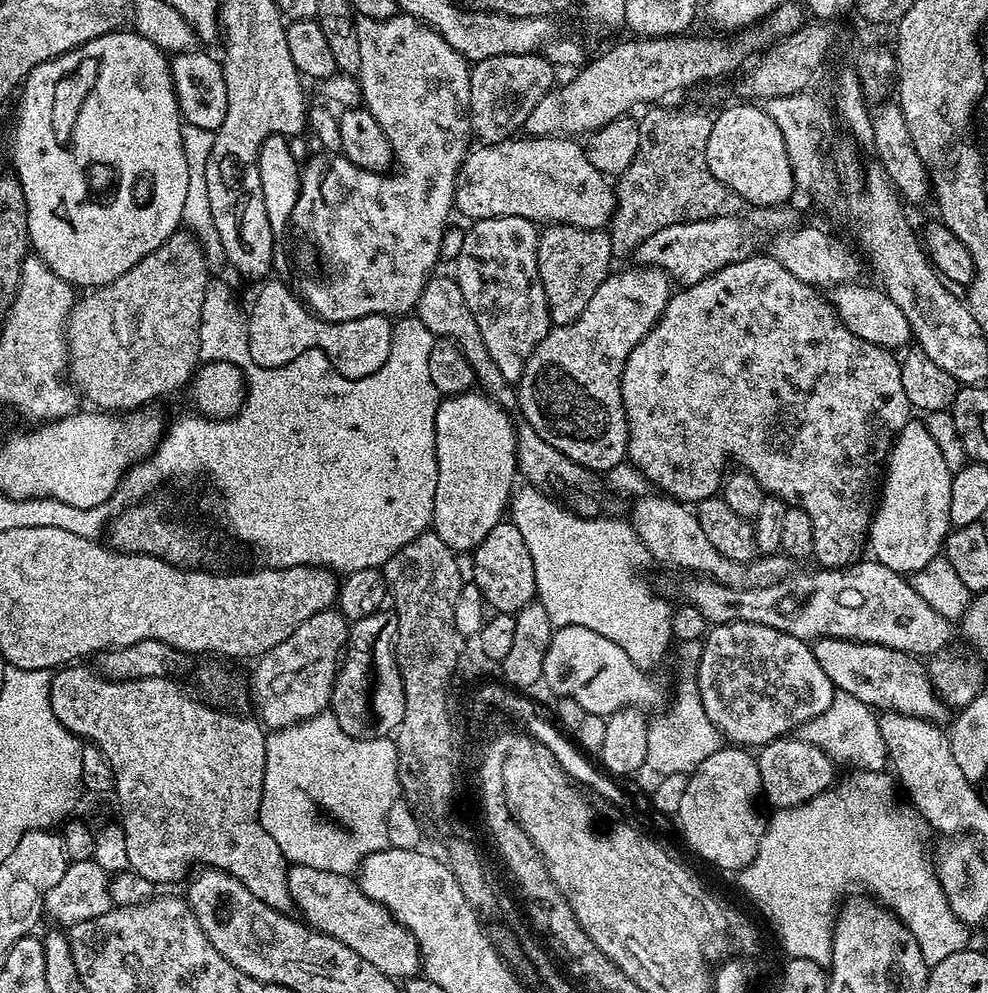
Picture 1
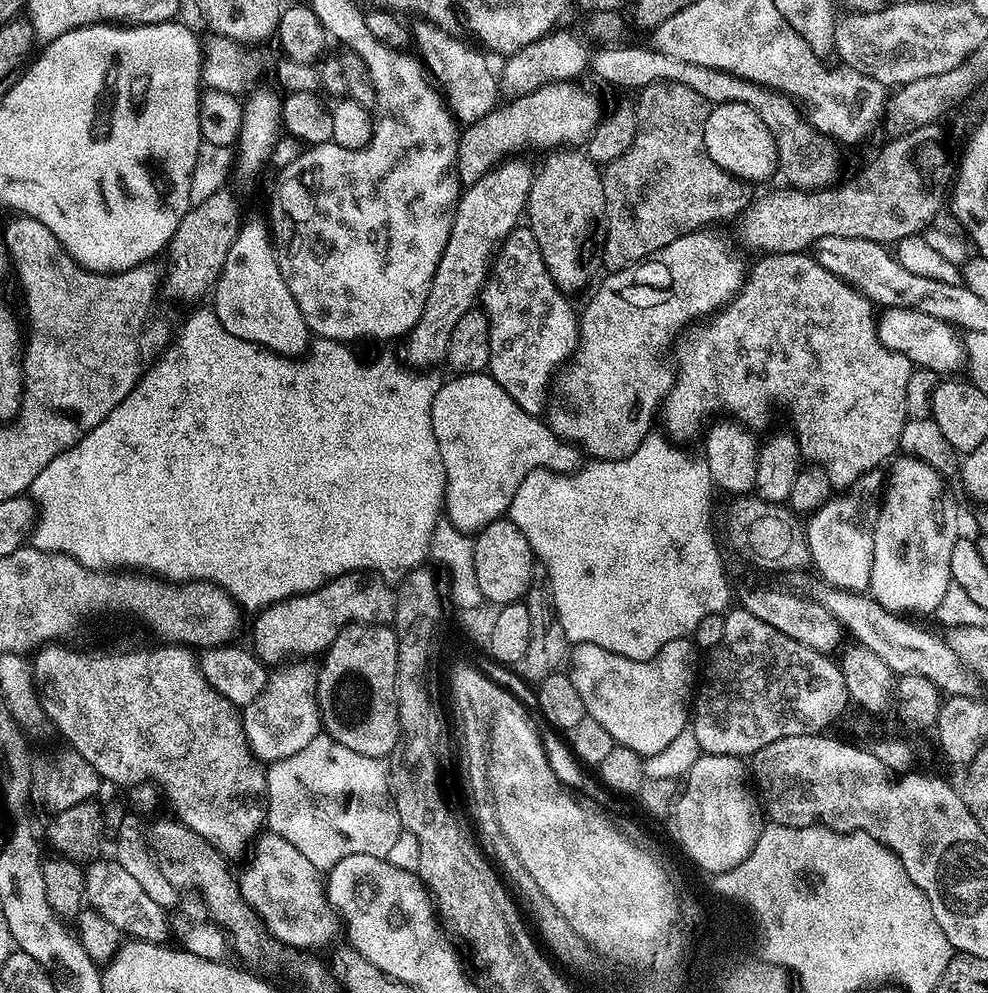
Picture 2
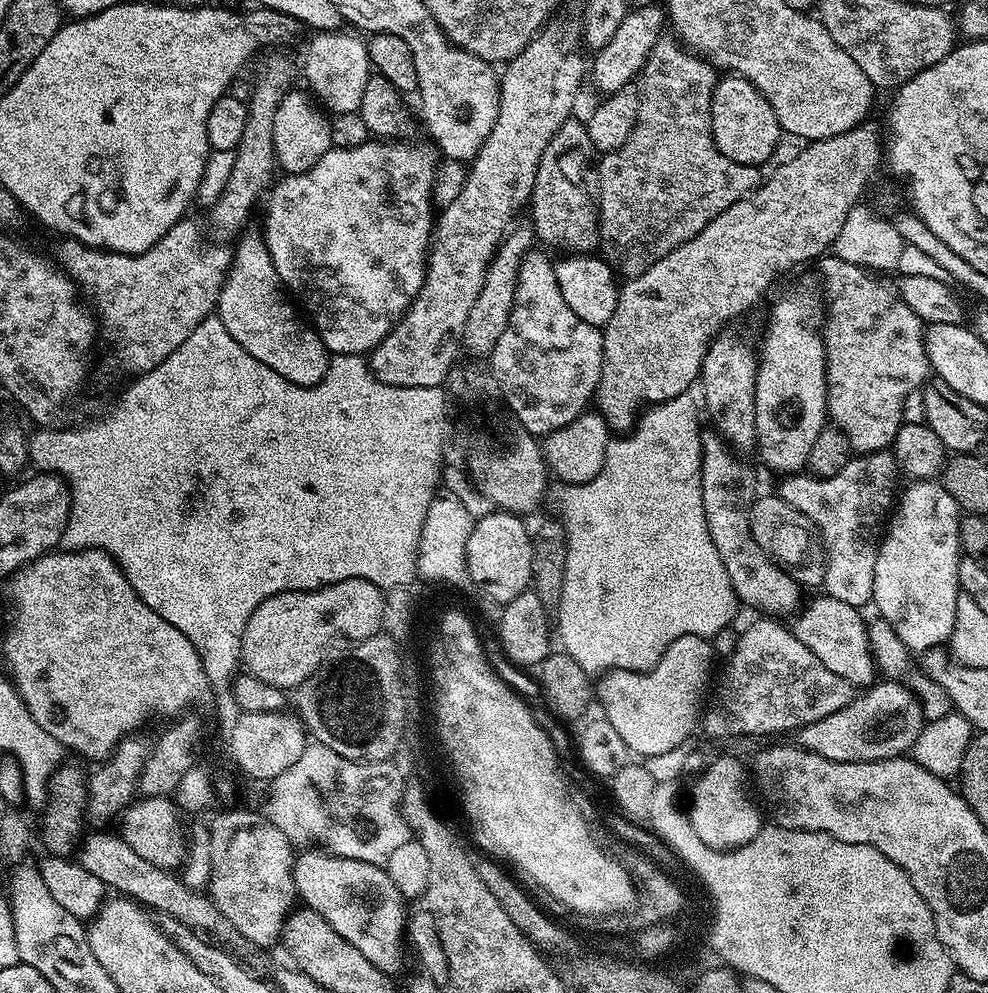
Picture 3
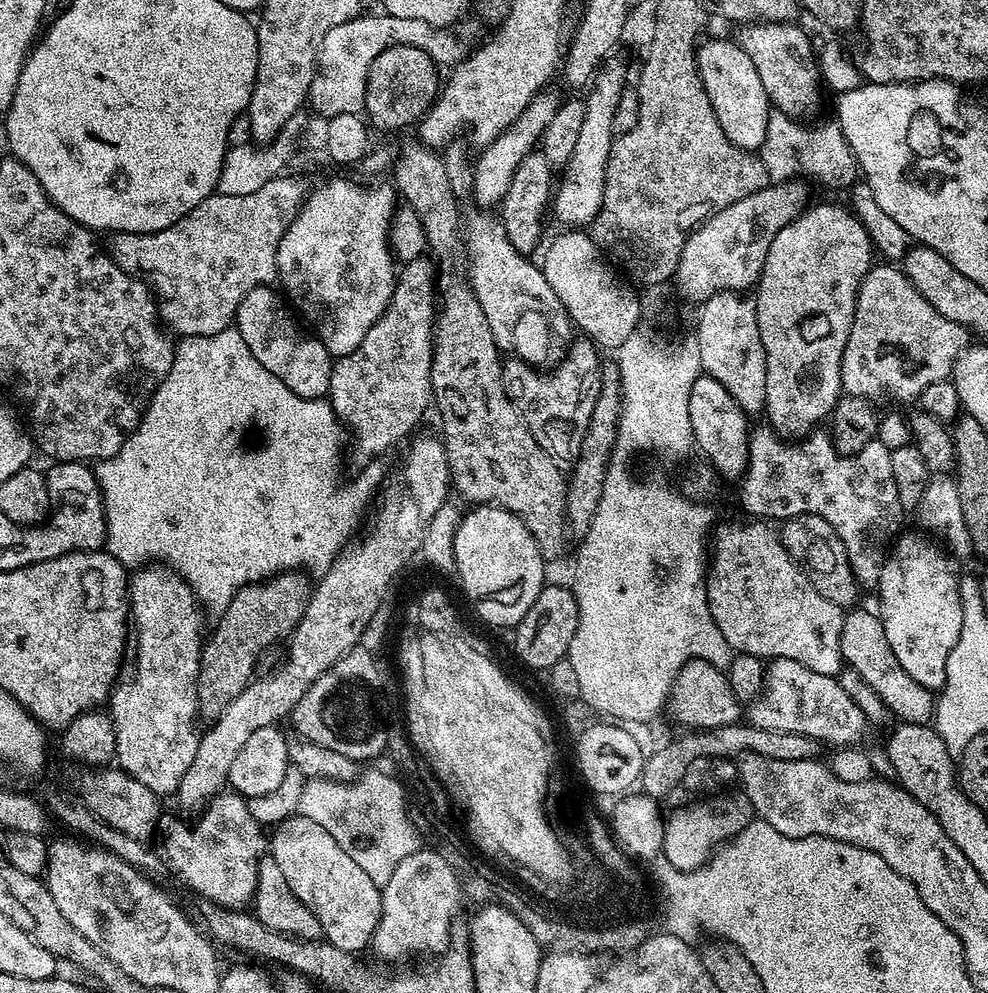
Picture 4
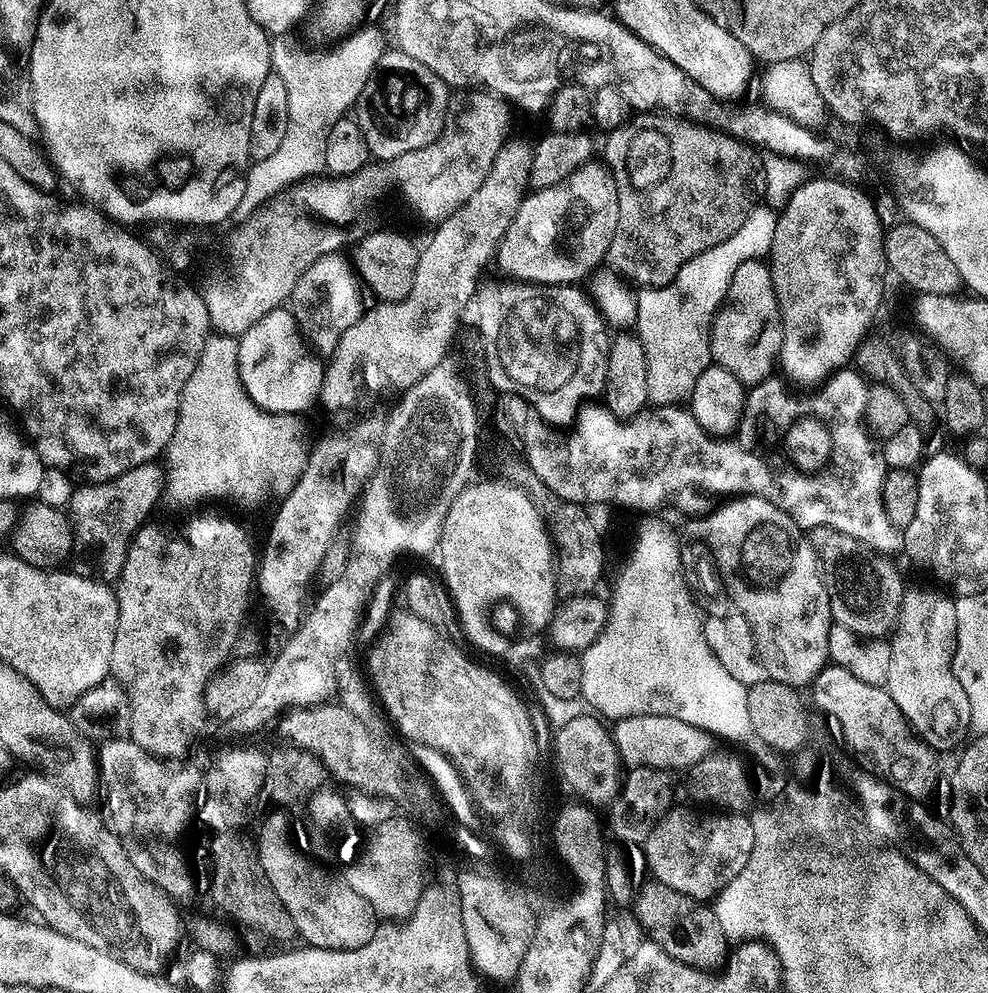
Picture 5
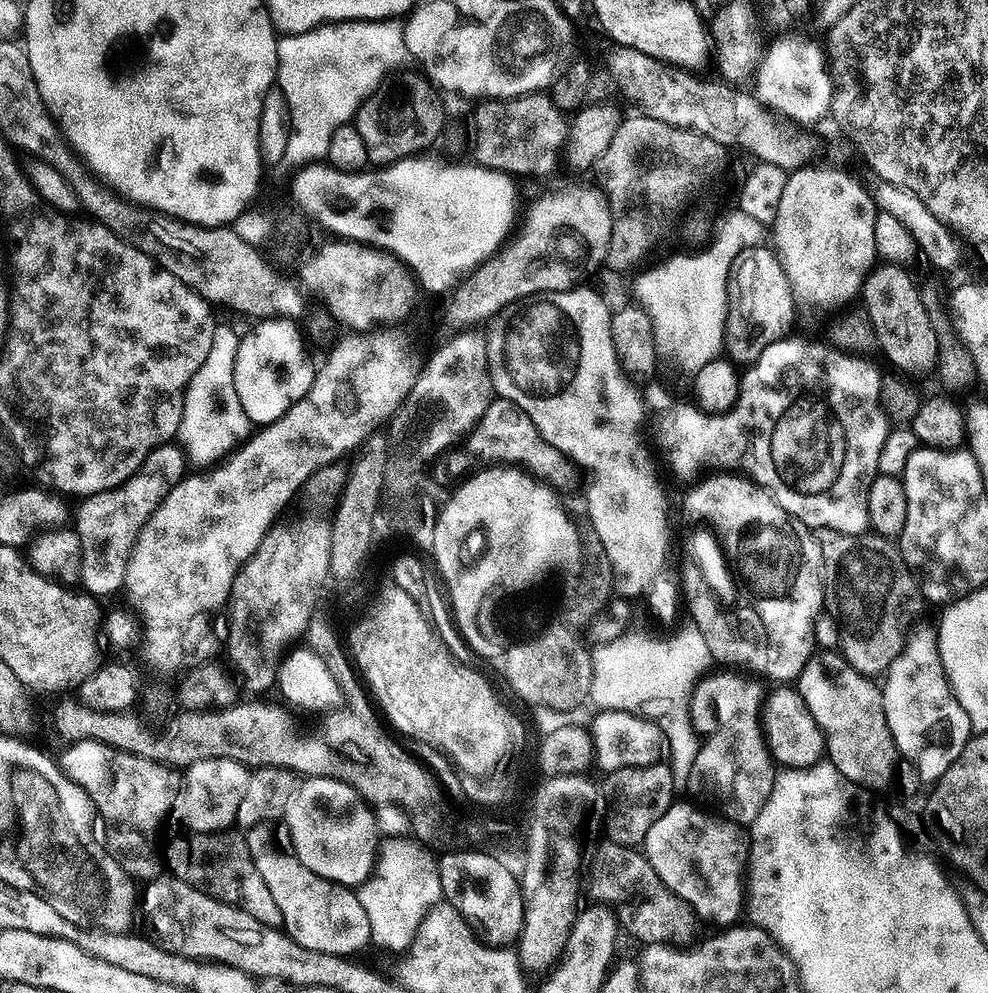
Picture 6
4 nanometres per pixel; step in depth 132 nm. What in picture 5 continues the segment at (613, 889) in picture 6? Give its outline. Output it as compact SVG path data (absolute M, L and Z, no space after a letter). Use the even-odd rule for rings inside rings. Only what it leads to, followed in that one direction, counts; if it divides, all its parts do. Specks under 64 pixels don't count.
M659 882L645 883L640 888L638 897L634 906L635 915L647 939L653 940L662 950L670 954L670 957L676 958L678 962L685 963L686 966L699 968L704 972L715 973L723 969L728 963L730 953L730 941L728 935L722 930L722 922L718 922L715 907L711 903L703 900L695 900L678 890L670 890L670 886Z

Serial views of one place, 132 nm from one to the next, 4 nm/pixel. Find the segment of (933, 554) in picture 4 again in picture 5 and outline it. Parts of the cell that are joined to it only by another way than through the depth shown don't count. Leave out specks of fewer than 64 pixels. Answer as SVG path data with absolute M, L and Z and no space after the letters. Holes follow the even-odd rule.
M912 588L901 595L890 633L890 674L886 685L890 698L894 698L913 732L933 746L939 745L939 740L958 735L971 723L966 690L962 690L952 669L952 654L956 650L956 602L947 591L939 591Z

